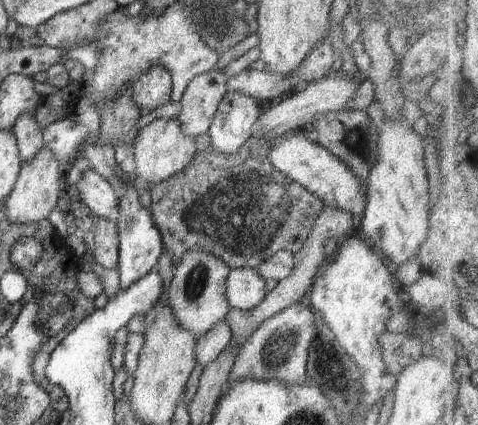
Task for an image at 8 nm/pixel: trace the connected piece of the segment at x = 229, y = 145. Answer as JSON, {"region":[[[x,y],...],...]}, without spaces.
{"region":[[[226,92],[219,102],[208,134],[217,153],[228,156],[239,151],[253,135],[261,113],[258,102],[237,92]]]}

